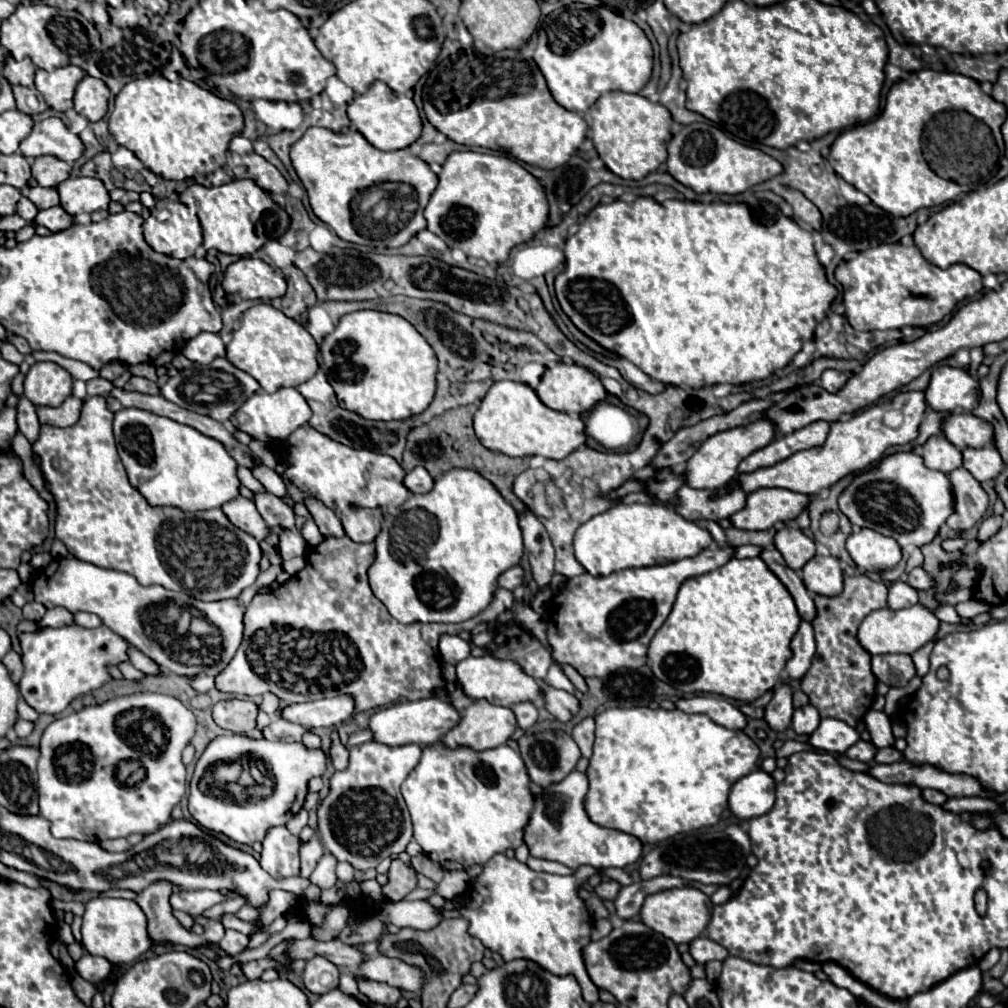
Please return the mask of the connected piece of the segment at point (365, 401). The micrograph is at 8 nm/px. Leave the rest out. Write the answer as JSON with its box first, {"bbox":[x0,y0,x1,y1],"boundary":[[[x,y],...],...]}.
{"bbox":[322,312,438,420],"boundary":[[[388,312],[344,314],[322,344],[322,368],[342,408],[366,420],[404,420],[428,408],[436,390],[438,360],[418,330]]]}

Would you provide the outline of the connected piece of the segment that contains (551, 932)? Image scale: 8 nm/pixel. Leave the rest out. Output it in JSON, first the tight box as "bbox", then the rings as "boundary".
{"bbox":[460,854,600,1004],"boundary":[[[504,854],[484,864],[484,872],[468,886],[468,904],[460,914],[470,920],[470,934],[484,942],[490,952],[498,952],[506,962],[524,958],[536,962],[554,976],[574,976],[588,1004],[598,1002],[598,988],[586,974],[582,948],[590,942],[592,918],[576,890],[588,876],[600,874],[592,866],[582,866],[572,876],[534,872]]]}

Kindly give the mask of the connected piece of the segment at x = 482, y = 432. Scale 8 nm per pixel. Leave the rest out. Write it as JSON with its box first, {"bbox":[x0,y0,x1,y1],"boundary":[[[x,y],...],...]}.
{"bbox":[474,380,586,460],"boundary":[[[500,380],[490,386],[474,414],[474,432],[488,450],[520,458],[538,454],[544,458],[562,460],[586,442],[584,422],[580,416],[544,406],[530,386],[510,380]]]}

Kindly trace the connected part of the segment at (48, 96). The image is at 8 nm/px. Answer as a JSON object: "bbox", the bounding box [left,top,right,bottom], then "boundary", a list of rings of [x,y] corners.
{"bbox":[36,66,84,112],"boundary":[[[62,66],[52,72],[36,70],[36,88],[44,96],[46,104],[58,112],[72,108],[72,96],[76,84],[84,78],[84,70],[78,66]]]}

